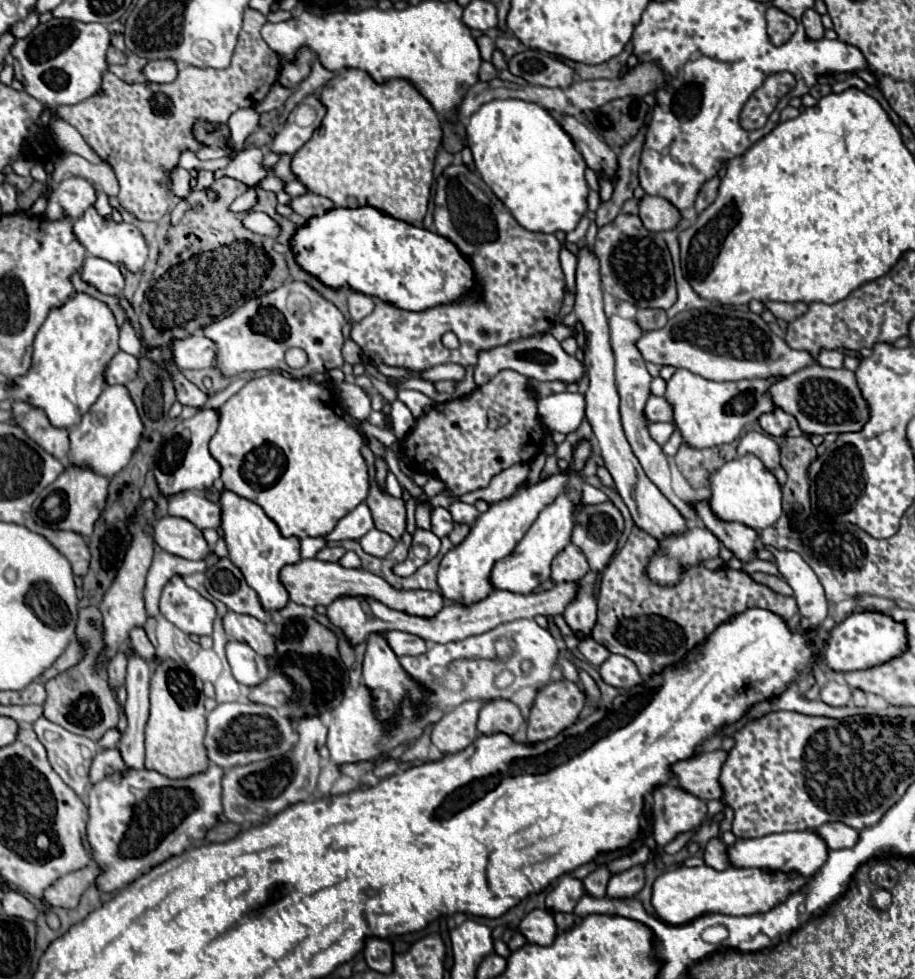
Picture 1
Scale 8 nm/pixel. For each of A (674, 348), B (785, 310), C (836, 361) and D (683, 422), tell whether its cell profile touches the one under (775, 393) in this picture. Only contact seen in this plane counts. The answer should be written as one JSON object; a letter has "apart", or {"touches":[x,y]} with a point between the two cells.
{"A":{"touches":[799,369]},"B":"apart","C":{"touches":[828,367]},"D":{"touches":[769,394]}}

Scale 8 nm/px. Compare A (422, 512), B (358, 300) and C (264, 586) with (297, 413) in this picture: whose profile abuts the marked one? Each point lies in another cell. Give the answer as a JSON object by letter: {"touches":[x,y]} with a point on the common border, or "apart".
{"A":"apart","B":"apart","C":{"touches":[263,511]}}

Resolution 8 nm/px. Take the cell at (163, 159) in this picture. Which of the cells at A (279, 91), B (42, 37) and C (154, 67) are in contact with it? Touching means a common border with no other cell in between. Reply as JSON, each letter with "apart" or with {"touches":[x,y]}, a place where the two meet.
{"A":{"touches":[266,95]},"B":{"touches":[88,97]},"C":{"touches":[167,82]}}

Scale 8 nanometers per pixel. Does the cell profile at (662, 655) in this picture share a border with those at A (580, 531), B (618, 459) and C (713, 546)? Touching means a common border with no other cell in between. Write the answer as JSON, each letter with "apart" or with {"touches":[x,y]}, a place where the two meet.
{"A":{"touches":[607,564]},"B":{"touches":[646,532]},"C":{"touches":[658,583]}}

